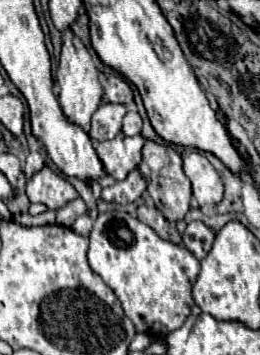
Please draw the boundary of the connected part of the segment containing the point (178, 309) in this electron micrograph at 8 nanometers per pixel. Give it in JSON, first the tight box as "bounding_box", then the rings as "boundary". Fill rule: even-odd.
{"bounding_box":[88,211,200,335],"boundary":[[[126,211],[100,213],[90,231],[88,261],[94,273],[116,293],[138,333],[168,335],[184,325],[190,315],[192,285],[200,273],[200,261],[182,245],[164,241],[156,231]]]}

